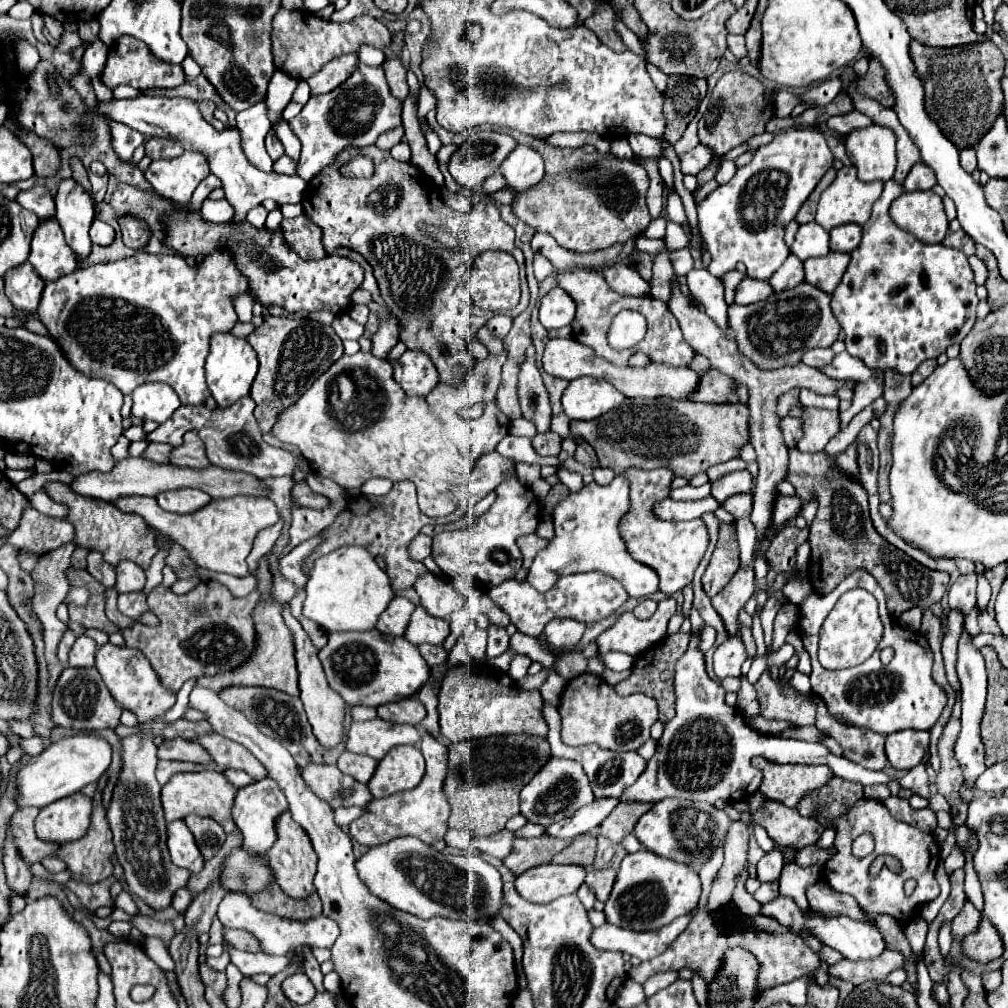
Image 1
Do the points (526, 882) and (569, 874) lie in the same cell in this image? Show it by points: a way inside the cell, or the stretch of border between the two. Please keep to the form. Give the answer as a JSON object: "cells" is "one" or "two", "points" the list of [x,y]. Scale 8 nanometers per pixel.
{"cells":"one","points":[[527,883]]}

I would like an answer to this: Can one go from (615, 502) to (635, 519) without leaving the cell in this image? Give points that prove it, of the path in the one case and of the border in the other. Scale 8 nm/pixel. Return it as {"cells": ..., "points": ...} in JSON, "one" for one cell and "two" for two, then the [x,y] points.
{"cells":"two","points":[[624,474],[630,483],[630,509],[621,519],[620,530],[631,557],[655,570],[659,578],[659,590]]}

